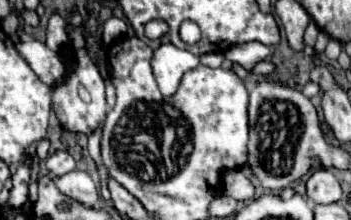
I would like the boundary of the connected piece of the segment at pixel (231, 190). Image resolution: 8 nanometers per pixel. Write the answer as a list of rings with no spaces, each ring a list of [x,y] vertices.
[[[241,170],[227,172],[223,176],[223,188],[225,188],[227,196],[231,196],[235,200],[241,200],[241,202],[247,202],[247,200],[255,198],[255,186],[249,178],[243,176]]]

